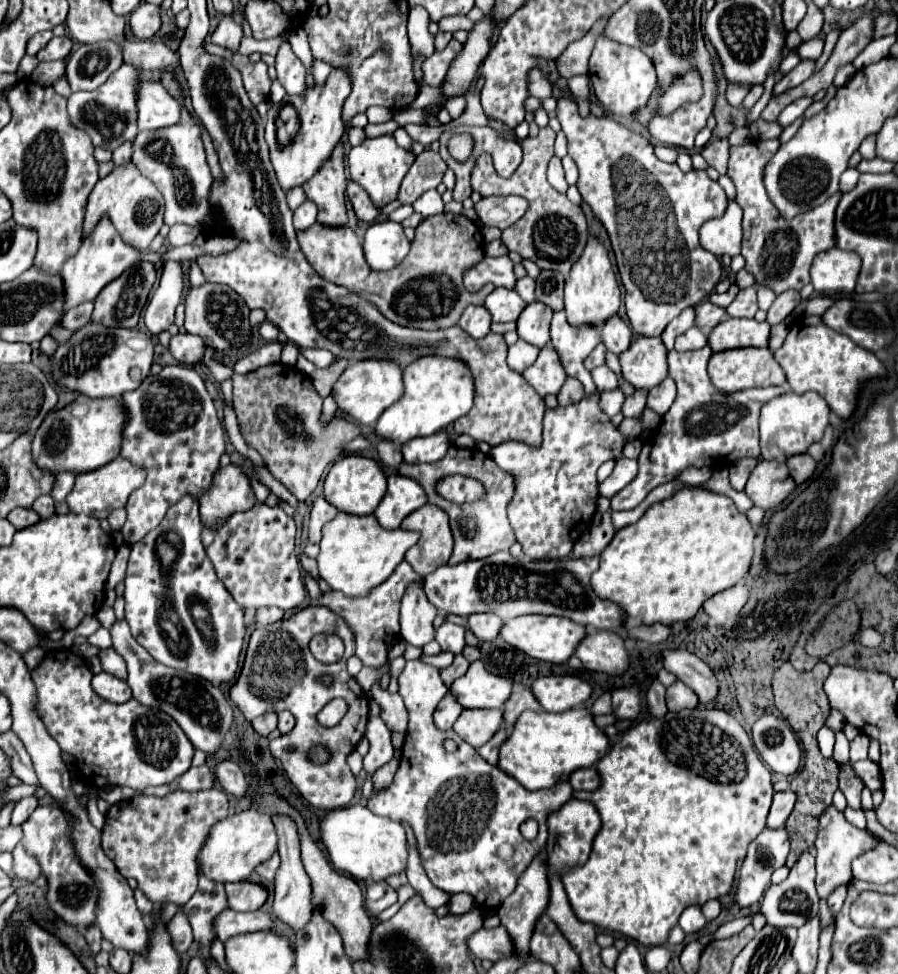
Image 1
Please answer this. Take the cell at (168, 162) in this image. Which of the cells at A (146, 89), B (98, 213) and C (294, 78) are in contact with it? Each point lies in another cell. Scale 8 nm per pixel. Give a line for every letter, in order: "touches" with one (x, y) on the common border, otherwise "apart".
A: touches (179, 110)
B: touches (154, 186)
C: apart

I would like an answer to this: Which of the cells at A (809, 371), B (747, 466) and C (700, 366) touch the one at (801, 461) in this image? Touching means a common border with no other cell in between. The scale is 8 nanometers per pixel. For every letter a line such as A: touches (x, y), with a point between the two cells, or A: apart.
A: apart
B: apart
C: apart

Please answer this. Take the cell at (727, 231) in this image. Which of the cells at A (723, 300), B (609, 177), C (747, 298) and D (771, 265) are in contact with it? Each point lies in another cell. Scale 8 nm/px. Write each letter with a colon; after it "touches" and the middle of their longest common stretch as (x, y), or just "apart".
A: apart
B: touches (703, 224)
C: apart
D: touches (741, 223)

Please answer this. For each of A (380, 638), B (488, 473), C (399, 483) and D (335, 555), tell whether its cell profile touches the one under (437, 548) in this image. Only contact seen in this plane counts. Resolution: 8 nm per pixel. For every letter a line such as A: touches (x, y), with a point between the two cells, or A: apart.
A: touches (413, 569)
B: touches (449, 526)
C: touches (411, 512)
D: touches (416, 541)

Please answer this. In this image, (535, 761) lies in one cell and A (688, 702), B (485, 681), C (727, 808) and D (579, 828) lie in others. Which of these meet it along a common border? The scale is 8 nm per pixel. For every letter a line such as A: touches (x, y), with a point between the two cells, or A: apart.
A: apart
B: apart
C: touches (605, 754)
D: apart

